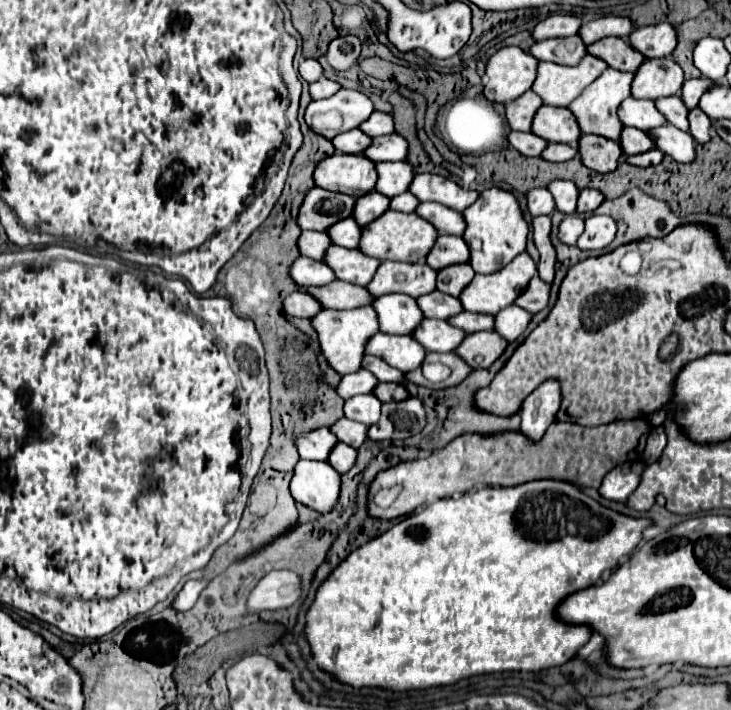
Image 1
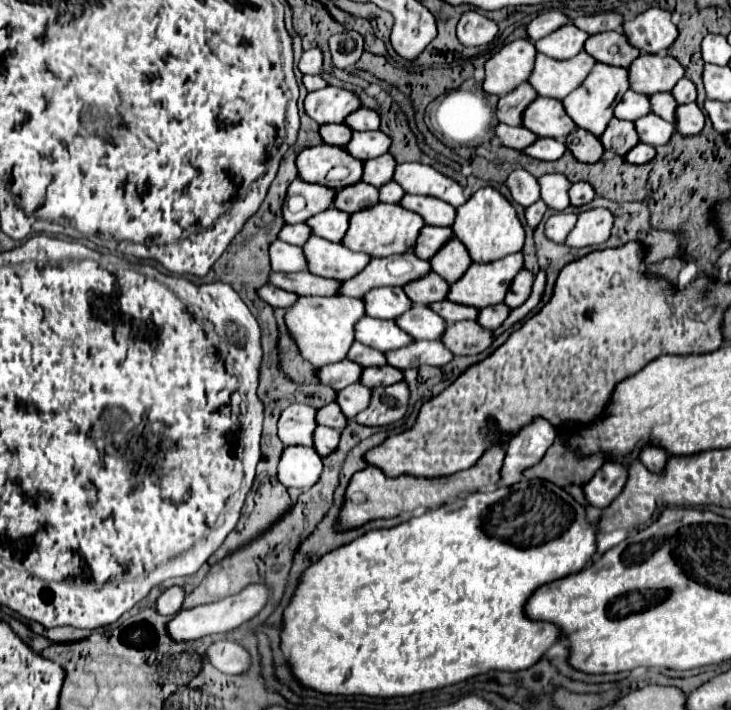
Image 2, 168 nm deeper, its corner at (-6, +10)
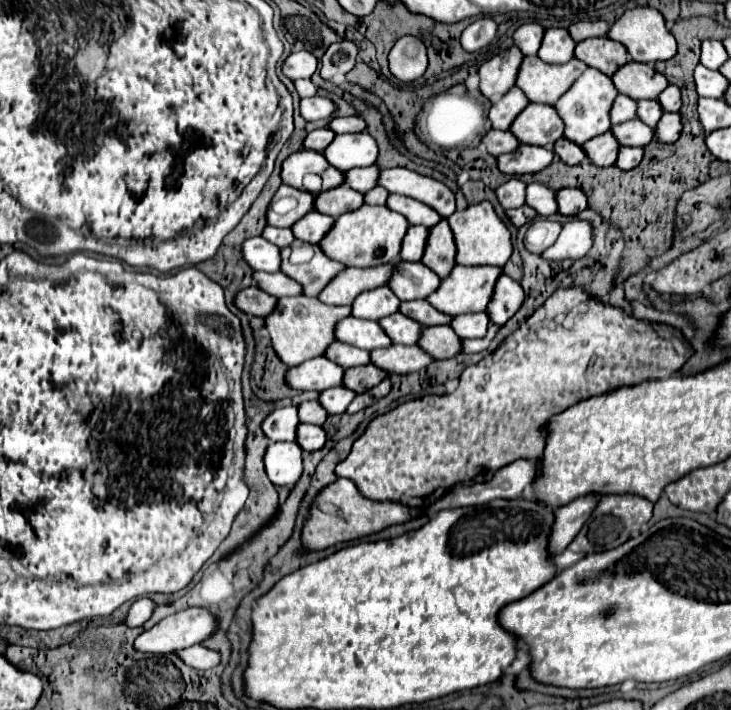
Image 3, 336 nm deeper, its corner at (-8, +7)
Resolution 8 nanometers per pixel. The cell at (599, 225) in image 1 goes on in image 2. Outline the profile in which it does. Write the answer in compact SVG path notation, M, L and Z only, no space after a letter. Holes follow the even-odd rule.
M607 208L585 210L577 216L577 222L565 240L565 246L583 248L603 244L609 238L611 226L613 226L613 214Z

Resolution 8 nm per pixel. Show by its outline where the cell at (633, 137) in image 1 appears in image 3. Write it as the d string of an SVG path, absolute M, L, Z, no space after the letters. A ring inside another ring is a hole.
M611 131L587 141L581 145L587 153L587 157L599 165L599 167L609 167L609 165L615 165L617 161L617 155L619 155L619 141L615 139L615 135L611 135Z

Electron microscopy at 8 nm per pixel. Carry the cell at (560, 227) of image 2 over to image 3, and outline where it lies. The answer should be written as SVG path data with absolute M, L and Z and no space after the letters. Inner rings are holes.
M549 219L531 223L531 227L525 235L525 247L533 253L543 253L547 247L551 247L555 243L555 239L559 237L561 227L563 227L561 223L549 221Z

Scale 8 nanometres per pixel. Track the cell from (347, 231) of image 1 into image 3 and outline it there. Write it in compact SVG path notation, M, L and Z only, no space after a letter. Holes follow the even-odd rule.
M311 211L307 213L303 219L299 219L291 231L295 235L295 239L307 241L307 243L319 243L323 239L323 235L327 235L327 231L335 225L335 217L331 215L323 215L319 211Z

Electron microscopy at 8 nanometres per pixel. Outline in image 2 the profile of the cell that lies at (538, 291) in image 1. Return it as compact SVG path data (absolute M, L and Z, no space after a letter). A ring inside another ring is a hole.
M519 270L517 276L513 278L513 282L511 282L511 286L509 286L509 290L507 290L503 302L505 302L509 308L521 306L521 304L529 298L531 286L533 286L533 274L527 272L527 270Z

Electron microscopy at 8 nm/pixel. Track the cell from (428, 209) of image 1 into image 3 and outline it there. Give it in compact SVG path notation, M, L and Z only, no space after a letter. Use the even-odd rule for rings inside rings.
M389 195L387 199L387 207L401 213L411 225L425 225L425 227L435 227L435 223L439 223L439 219L443 219L437 211L431 211L431 207L405 197L405 195Z

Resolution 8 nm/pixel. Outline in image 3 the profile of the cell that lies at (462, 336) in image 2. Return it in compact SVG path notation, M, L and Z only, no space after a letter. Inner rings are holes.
M437 325L423 329L423 335L419 339L419 347L423 347L429 355L435 359L449 359L461 353L463 341L459 341L459 335L455 335L451 325Z

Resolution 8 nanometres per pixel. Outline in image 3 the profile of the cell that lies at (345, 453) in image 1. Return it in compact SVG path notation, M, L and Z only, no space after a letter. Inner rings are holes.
M299 425L297 427L297 443L303 451L319 451L327 441L327 433L317 425Z

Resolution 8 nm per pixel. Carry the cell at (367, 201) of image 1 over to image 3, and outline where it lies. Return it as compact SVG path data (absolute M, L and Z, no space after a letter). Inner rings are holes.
M345 183L331 189L331 191L323 191L315 197L315 209L319 209L325 215L343 215L347 211L355 211L363 205L363 193L347 187Z

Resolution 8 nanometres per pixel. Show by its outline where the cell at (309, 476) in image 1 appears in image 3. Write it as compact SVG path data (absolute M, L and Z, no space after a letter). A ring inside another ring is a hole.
M271 443L265 453L265 469L273 485L291 487L303 475L303 449L297 443Z

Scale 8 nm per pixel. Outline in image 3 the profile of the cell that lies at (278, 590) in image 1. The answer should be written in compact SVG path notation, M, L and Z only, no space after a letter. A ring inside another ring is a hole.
M189 607L179 611L153 629L143 631L135 639L135 649L143 653L161 653L169 655L181 651L183 647L193 647L213 637L219 629L219 617L205 607Z

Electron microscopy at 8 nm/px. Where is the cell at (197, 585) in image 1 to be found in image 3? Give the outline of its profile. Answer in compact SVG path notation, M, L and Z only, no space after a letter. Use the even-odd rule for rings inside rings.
M147 597L135 601L135 603L131 605L131 609L129 609L127 625L129 625L129 627L139 627L139 625L143 625L145 621L151 619L151 615L153 615L155 609L157 609L157 603L151 601L151 599L147 599Z

